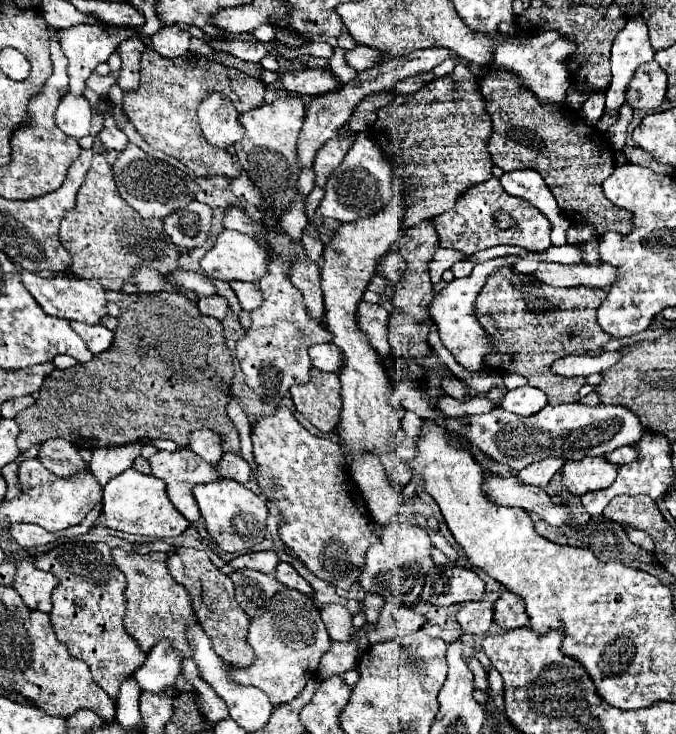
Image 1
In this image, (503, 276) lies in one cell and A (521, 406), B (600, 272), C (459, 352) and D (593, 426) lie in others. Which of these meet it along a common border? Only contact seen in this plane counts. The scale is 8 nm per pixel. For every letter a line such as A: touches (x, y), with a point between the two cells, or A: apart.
A: touches (540, 390)
B: touches (555, 286)
C: touches (475, 312)
D: touches (563, 403)

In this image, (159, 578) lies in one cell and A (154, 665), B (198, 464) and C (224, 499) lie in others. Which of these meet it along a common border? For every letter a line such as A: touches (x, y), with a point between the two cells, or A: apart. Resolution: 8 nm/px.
A: touches (170, 646)
B: apart
C: apart

